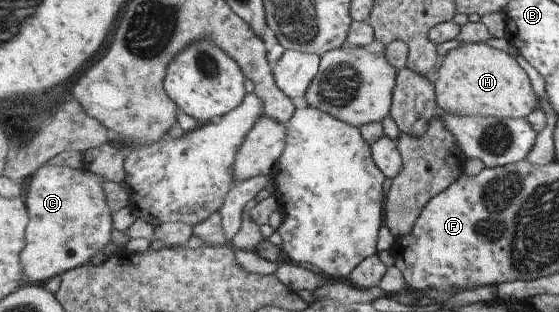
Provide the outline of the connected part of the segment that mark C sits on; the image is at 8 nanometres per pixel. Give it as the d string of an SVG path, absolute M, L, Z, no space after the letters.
M47 164L32 175L26 193L31 221L26 232L28 244L21 252L26 283L45 284L52 277L89 264L97 253L105 251L113 235L113 221L103 179L83 168Z

